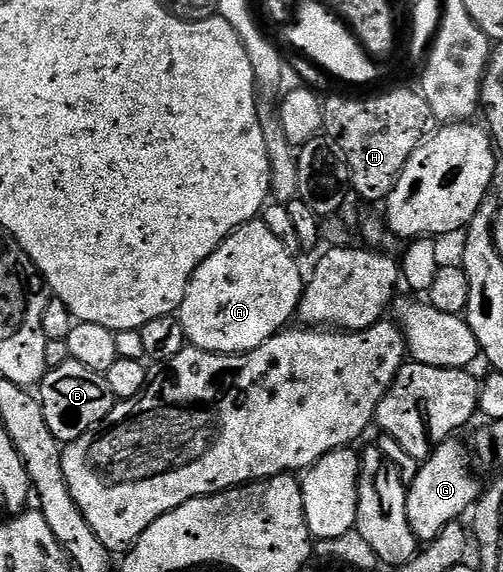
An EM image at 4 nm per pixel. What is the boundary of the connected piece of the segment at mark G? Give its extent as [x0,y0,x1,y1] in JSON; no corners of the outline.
[406,439,480,542]

